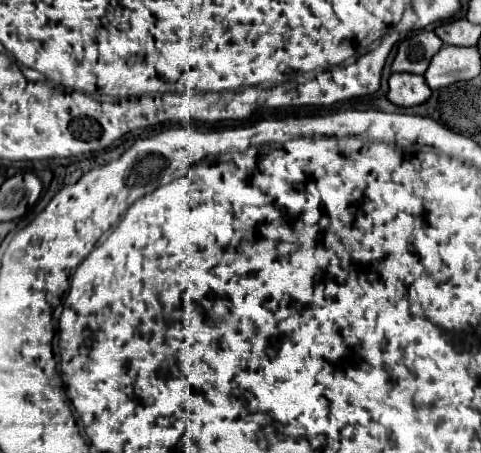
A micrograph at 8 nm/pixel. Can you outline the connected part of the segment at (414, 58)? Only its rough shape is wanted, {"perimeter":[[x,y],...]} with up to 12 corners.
{"perimeter":[[433,31],[403,39],[393,73],[423,75],[443,47]]}

